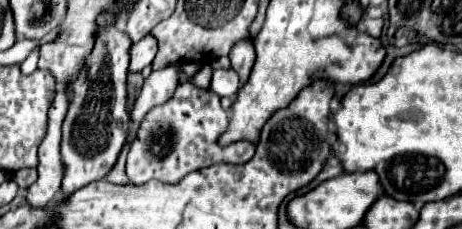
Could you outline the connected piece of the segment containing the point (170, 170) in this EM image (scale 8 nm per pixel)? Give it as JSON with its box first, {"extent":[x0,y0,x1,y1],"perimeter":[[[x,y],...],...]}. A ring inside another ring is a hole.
{"extent":[127,82,255,184],"perimeter":[[[179,82],[173,96],[161,104],[149,110],[149,114],[143,118],[137,140],[131,144],[127,154],[127,176],[131,184],[145,184],[149,180],[161,180],[175,184],[185,174],[205,168],[211,164],[245,164],[255,154],[255,146],[247,140],[233,142],[229,146],[219,144],[221,132],[229,126],[229,116],[219,104],[219,96],[211,90],[197,88],[193,82]],[[159,132],[171,132],[171,148],[165,158],[159,158],[153,152],[153,138],[159,136]]]}

